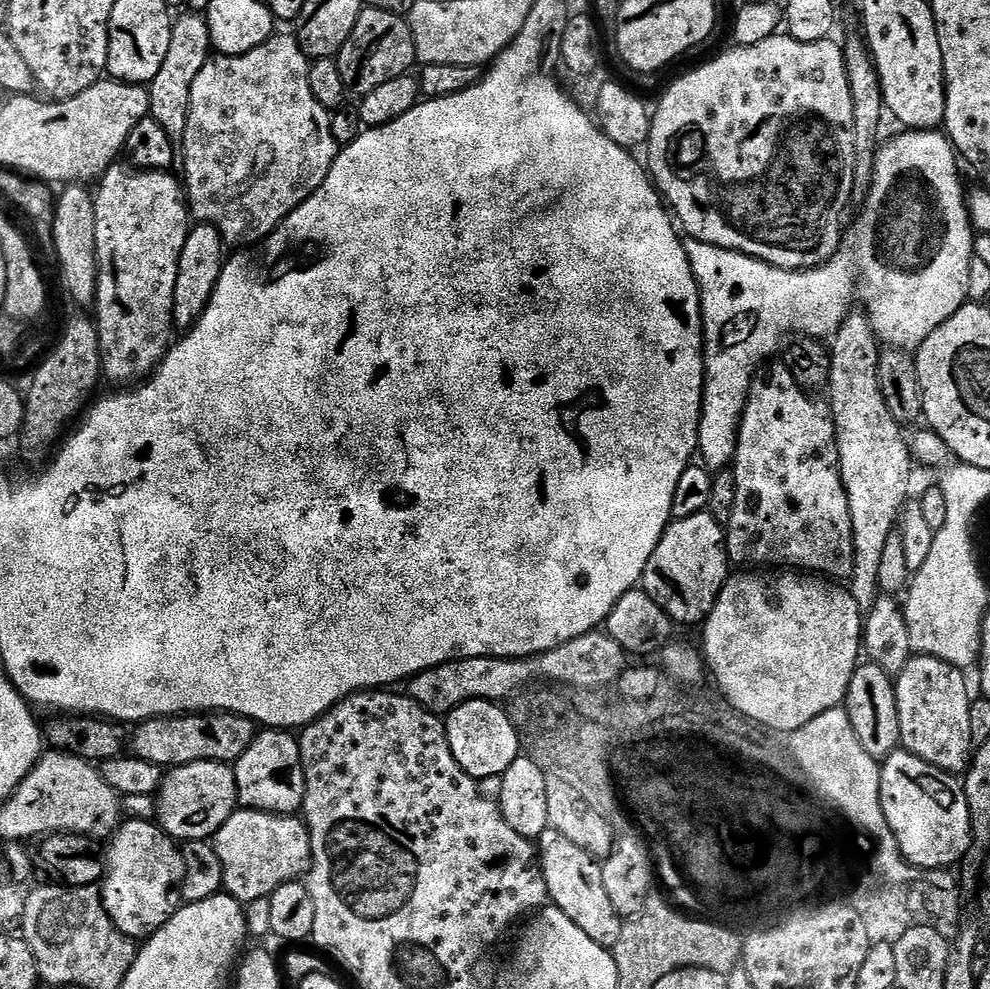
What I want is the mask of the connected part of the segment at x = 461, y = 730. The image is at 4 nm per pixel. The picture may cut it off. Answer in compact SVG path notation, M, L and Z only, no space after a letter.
M468 700L447 713L446 727L450 750L466 775L477 782L503 776L506 769L522 755L520 733L499 703L491 700Z

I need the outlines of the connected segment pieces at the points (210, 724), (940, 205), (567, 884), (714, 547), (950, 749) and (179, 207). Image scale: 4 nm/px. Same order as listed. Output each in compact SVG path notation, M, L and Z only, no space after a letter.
M232 712L162 716L158 720L145 720L139 725L133 736L131 733L130 748L138 758L154 762L165 770L203 760L217 760L231 765L252 744L257 731L257 725L247 716L236 716Z
M904 130L901 133L901 136L896 136L893 140L888 141L885 139L879 145L876 161L872 167L870 188L859 205L859 208L861 207L860 213L857 214L856 221L849 228L847 225L846 231L843 233L840 241L840 248L837 249L835 254L825 264L821 264L818 268L805 268L799 272L791 272L789 268L775 268L773 264L768 264L765 260L756 260L753 256L747 256L744 252L731 252L725 248L710 246L706 242L698 242L691 238L684 240L686 258L690 262L692 273L696 279L696 285L700 291L700 314L704 323L704 397L702 398L700 425L698 426L698 456L699 459L704 459L701 460L703 467L707 468L709 472L719 474L727 464L729 467L733 463L736 454L738 430L740 429L740 419L748 401L748 390L752 385L752 377L756 375L761 365L771 361L775 357L772 355L776 351L776 355L781 351L782 345L785 343L784 336L788 336L787 338L831 337L840 329L840 323L842 323L844 317L853 311L852 291L856 291L857 298L864 303L862 305L863 311L868 317L872 331L876 334L877 341L881 345L890 348L915 350L919 348L922 342L926 342L926 338L930 338L930 334L934 330L938 330L938 326L942 326L942 322L949 320L969 299L968 267L974 264L974 229L968 219L965 200L966 189L964 190L963 186L960 185L961 165L958 163L958 153L952 147L952 141L948 139L943 131L917 132L915 130Z
M550 827L538 837L538 855L540 875L548 887L549 901L560 908L562 914L566 914L566 918L578 926L578 930L594 938L598 946L612 949L622 935L624 920L618 910L614 910L610 897L606 895L606 886L602 883L602 867L598 861Z
M705 510L690 514L690 518L672 520L654 546L650 562L646 562L642 587L677 625L699 625L707 620L730 575L726 528L710 513Z
M913 655L894 676L898 708L899 747L944 772L960 774L970 763L973 751L972 718L963 671L938 658Z
M116 162L98 180L100 189L94 192L96 205L96 221L94 222L95 237L97 238L97 292L94 303L94 323L100 340L100 356L103 375L108 376L116 383L116 386L132 386L137 382L143 382L153 375L156 367L159 366L164 355L168 353L170 345L173 343L174 325L172 315L174 314L174 282L178 282L178 258L182 254L182 246L186 238L190 235L190 213L186 203L186 192L181 181L172 177L171 171L166 172L142 172L139 168L123 166Z

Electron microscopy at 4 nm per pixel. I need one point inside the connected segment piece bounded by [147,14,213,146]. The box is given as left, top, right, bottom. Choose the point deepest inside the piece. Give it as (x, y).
(190, 44)

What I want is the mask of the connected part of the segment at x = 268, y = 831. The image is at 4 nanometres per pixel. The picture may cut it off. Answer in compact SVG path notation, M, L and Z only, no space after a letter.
M237 810L211 837L210 843L222 862L223 891L245 906L251 906L255 900L267 901L278 886L300 880L312 863L307 823L296 816Z

